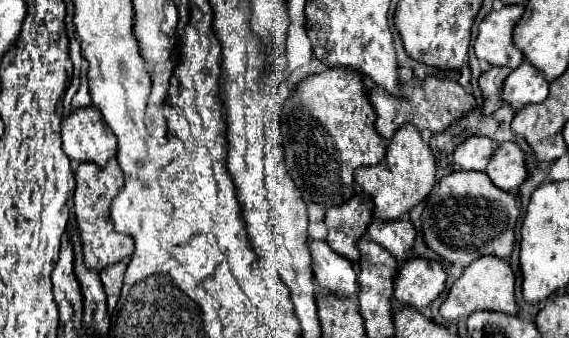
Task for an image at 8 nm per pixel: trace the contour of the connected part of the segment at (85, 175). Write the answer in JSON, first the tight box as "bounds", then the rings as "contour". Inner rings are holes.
{"bounds":[75,157,133,269],"contour":[[[115,157],[107,161],[105,167],[99,167],[97,163],[81,163],[75,169],[75,221],[79,227],[79,237],[83,245],[85,265],[89,269],[103,269],[107,265],[113,265],[133,253],[133,241],[127,235],[121,235],[115,231],[113,223],[109,223],[109,205],[117,191],[123,187],[123,173]]]}

